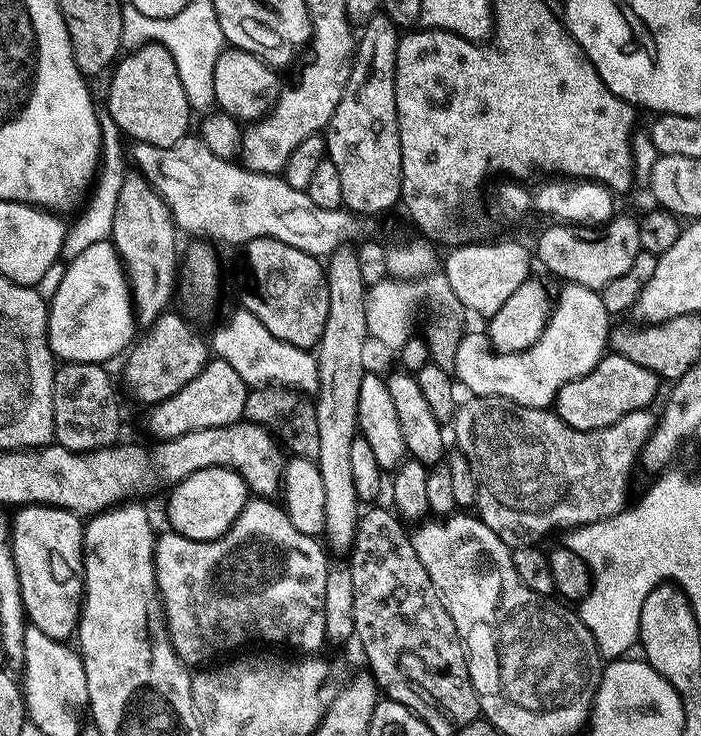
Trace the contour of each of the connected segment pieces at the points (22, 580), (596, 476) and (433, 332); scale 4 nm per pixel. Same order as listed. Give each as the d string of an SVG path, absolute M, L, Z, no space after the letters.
M25 504L15 509L16 517L13 515L10 520L10 539L12 542L12 557L14 566L18 570L18 584L22 590L24 612L28 615L28 623L33 628L42 630L42 634L50 634L50 638L71 641L76 635L76 627L80 625L80 608L84 604L84 524L81 517L73 512L67 512L64 508L55 508L49 504Z
M472 396L456 409L455 447L474 470L474 478L478 482L474 508L480 520L515 550L539 545L540 539L555 528L581 528L583 524L593 524L623 512L629 503L628 479L632 476L632 468L634 472L642 446L656 427L656 422L657 417L643 408L626 414L610 426L587 432L566 426L555 411L547 408L518 406L518 402L497 396Z
M442 272L428 273L427 276L417 280L398 280L395 277L385 277L382 282L369 285L366 296L366 324L369 337L382 345L394 350L401 351L409 343L413 335L414 314L416 305L428 298L436 306L436 316L428 328L426 343L431 361L452 371L454 354L457 353L458 342L465 331L464 316L465 308L454 295L450 282Z

